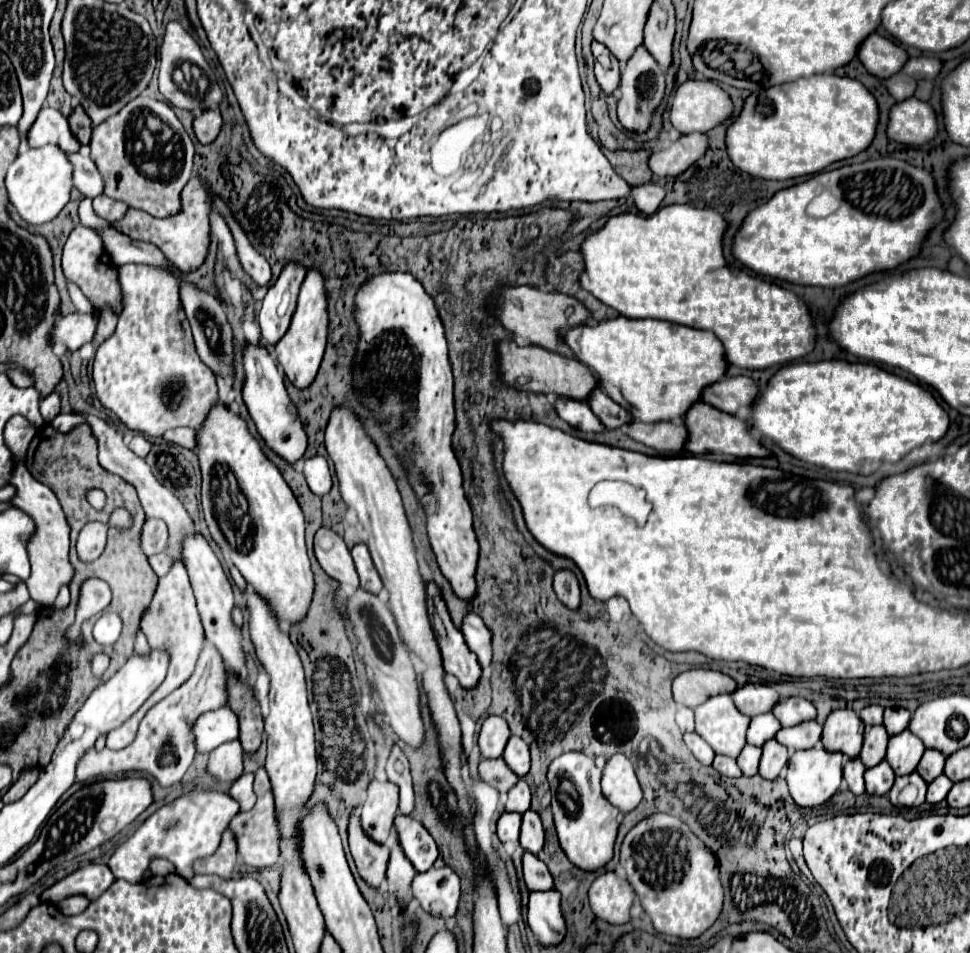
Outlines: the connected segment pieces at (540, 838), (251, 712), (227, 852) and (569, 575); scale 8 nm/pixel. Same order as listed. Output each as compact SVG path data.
M525 811L523 813L523 823L521 823L521 847L533 855L537 855L545 845L545 831L541 827L541 819L535 811Z
M235 675L229 677L231 677L229 707L235 709L239 717L239 727L241 727L239 741L247 753L255 753L257 747L261 745L261 735L263 735L263 717L259 703L255 701L251 689L243 681L239 681Z
M227 829L223 833L223 841L221 841L219 849L211 857L195 861L195 873L213 873L223 879L231 879L233 871L235 871L235 863L237 863L235 833L231 829Z
M559 569L559 571L555 573L553 589L555 589L557 597L559 597L569 609L577 609L577 607L579 607L581 589L579 589L579 581L577 581L577 577L575 577L573 571L569 571L569 569Z

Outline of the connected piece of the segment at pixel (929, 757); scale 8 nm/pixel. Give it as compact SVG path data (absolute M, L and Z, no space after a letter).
M927 749L923 753L923 759L917 767L917 773L927 781L931 783L933 779L937 779L941 773L943 773L943 765L945 765L945 757L943 753L935 753L935 749Z

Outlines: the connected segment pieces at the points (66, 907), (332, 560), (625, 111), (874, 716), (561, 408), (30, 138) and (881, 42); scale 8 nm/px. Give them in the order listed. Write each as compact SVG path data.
M73 895L73 897L67 897L65 901L57 903L57 907L63 915L79 915L87 909L87 905L89 905L89 899L83 895Z
M321 527L315 535L315 557L323 571L329 573L335 581L339 581L341 591L345 595L351 595L359 589L357 571L353 567L351 553L341 535L327 527Z
M637 49L635 57L621 69L621 99L617 103L617 113L619 121L627 131L633 133L645 133L651 125L653 113L659 109L663 97L665 97L665 73L661 65L647 53L647 49Z
M869 705L861 711L861 719L865 725L883 725L883 707Z
M557 401L555 409L559 413L559 417L563 421L567 421L569 425L573 425L579 431L593 431L593 433L601 433L605 431L605 425L601 423L601 419L591 411L591 407L585 401Z
M43 107L27 131L27 145L29 147L43 147L45 143L57 143L61 149L67 149L67 153L77 151L81 145L69 131L67 117L51 107Z
M873 33L865 39L857 57L861 59L861 63L871 75L879 79L881 77L889 79L903 69L905 61L909 59L909 53L897 43L893 43L891 39L885 39L879 33Z

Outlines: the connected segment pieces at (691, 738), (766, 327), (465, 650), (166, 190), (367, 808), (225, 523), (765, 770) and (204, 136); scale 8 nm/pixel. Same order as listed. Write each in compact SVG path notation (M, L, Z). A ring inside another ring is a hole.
M685 733L685 743L691 749L691 753L695 755L697 761L701 761L703 765L711 765L715 751L711 749L711 745L697 733Z
M691 205L661 207L651 217L633 213L613 215L607 225L599 233L589 235L581 247L585 259L581 285L627 319L661 319L713 331L725 345L727 361L741 369L755 371L787 365L809 355L815 349L817 331L807 303L789 289L751 277L747 271L735 271L735 267L727 263L721 247L727 225L725 217L715 209L697 209Z
M435 581L427 583L427 611L435 639L439 643L443 669L447 673L453 673L465 689L475 687L481 677L481 667L475 653L471 653L471 649L467 647L463 633L453 625L441 589Z
M139 95L119 113L93 129L91 159L105 177L105 195L155 217L171 217L181 211L181 191L193 171L195 147L173 109L159 99Z
M371 781L367 801L361 811L361 827L365 835L383 845L391 833L395 811L399 805L399 789L391 781Z
M221 403L211 409L207 425L199 431L197 453L203 473L201 507L213 541L241 571L247 585L267 601L279 627L289 633L291 625L297 625L307 617L315 591L315 579L305 547L305 519L293 491L281 477L279 469L265 457L261 445L249 433L247 423ZM225 469L235 475L237 485L249 503L247 515L251 517L251 527L247 531L241 529L241 513L231 509L235 501L229 497L229 489L225 487L229 485L225 481Z
M775 739L767 741L767 745L763 745L759 775L763 779L777 779L779 771L787 765L787 759L789 759L789 753L783 745L779 745Z
M209 109L201 117L197 117L193 121L193 129L195 129L195 135L197 135L199 143L203 143L203 145L213 143L217 139L219 131L221 131L221 125L223 125L221 113L215 111L215 109Z

